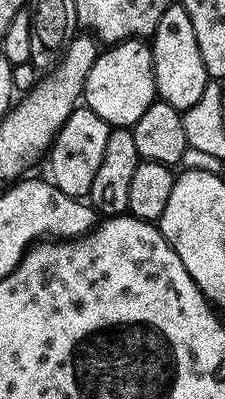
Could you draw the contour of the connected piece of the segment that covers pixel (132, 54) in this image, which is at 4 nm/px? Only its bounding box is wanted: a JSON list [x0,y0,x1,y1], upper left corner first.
[84,41,158,129]

